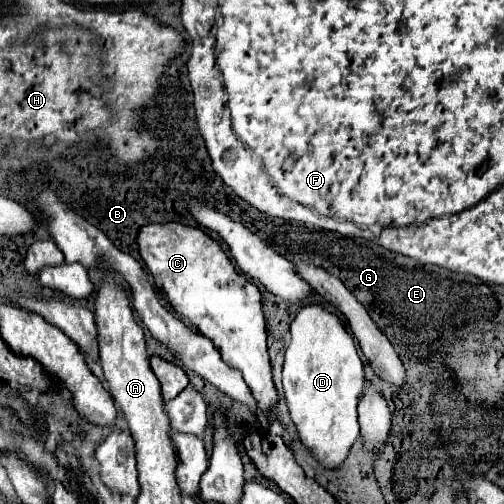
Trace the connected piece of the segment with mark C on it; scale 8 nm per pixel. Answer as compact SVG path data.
M180 223L156 225L140 229L138 235L140 255L154 277L154 283L162 297L188 319L200 333L204 333L222 353L222 359L242 373L252 397L256 399L254 417L260 423L260 431L268 433L272 425L272 409L280 397L272 381L272 365L266 347L266 325L262 313L262 295L254 283L240 277L220 245L212 241L198 227L186 227Z

